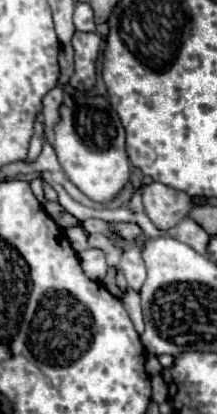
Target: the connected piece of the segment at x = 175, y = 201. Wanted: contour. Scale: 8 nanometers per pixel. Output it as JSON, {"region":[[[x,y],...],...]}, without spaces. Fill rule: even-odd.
{"region":[[[153,182],[143,190],[143,206],[151,222],[159,230],[167,230],[189,218],[193,200],[181,190],[175,190],[161,182]]]}

